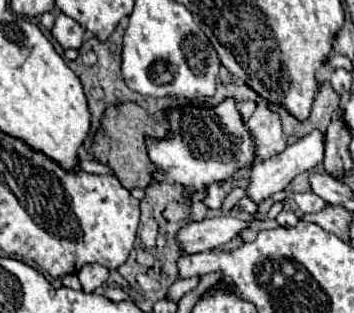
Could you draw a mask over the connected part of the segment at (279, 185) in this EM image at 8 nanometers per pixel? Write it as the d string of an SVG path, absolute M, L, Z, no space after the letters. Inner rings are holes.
M313 129L311 133L307 133L305 137L297 139L297 141L291 141L287 143L287 147L279 153L279 155L273 155L271 159L263 161L263 163L257 163L253 167L253 173L251 173L251 185L247 189L247 195L259 203L267 197L271 197L273 193L279 193L285 189L287 183L291 183L293 177L297 177L299 173L303 171L311 171L313 167L317 167L321 161L323 161L323 155L325 155L325 133L319 131L319 129Z

